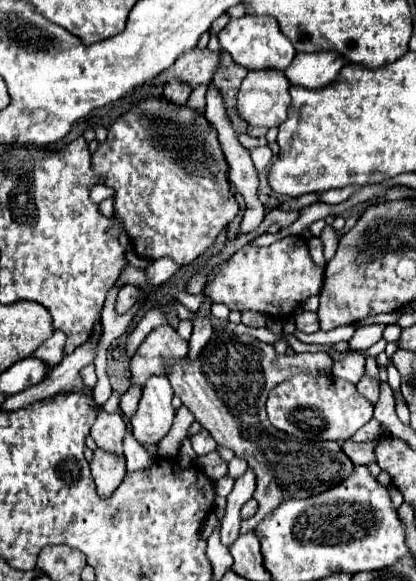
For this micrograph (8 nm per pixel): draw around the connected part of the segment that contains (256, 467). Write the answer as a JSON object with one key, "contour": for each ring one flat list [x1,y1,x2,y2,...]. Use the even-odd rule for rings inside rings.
{"contour":[[219,331,219,339,213,339,213,361,207,365,205,353,197,361,179,359,171,365,167,379,181,397,183,405,195,415,195,419,211,433,219,447,229,447,237,457,247,459,249,467,257,475,255,499,259,511,241,523,241,535,255,529,255,525,281,505,285,499,303,499,315,493,323,493,347,477,353,469,349,457,341,451,339,443,323,443,321,451,317,443,299,441,287,433,275,429,267,421,265,399,269,391,283,379,295,373,327,375,331,373,331,357,327,353,293,353,277,355,273,345,253,339,249,335,229,335]]}

